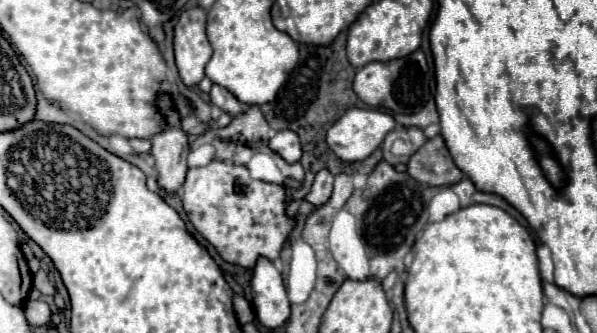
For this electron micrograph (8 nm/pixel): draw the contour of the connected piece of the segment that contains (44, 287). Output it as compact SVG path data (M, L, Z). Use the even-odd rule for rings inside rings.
M38 271L34 275L34 287L42 293L42 295L56 295L56 289L52 287L52 283L48 281L48 275L44 271Z

